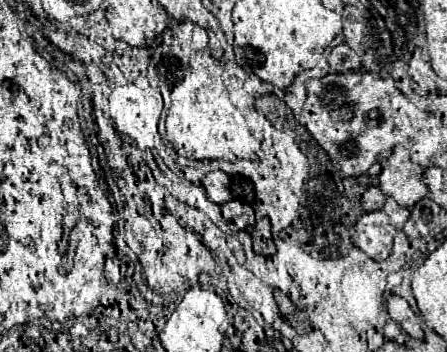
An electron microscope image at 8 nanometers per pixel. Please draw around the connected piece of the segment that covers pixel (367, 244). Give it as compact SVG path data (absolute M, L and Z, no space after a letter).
M385 211L365 213L355 225L355 247L373 261L383 261L389 255L393 239L395 227L389 223Z

